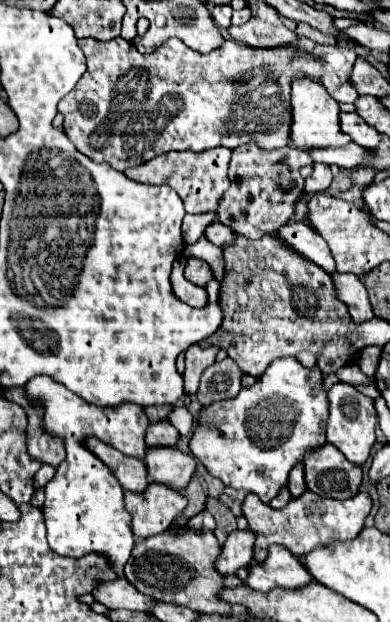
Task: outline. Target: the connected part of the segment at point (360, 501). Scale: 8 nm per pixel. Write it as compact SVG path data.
M306 491L302 497L292 499L284 509L272 509L270 505L262 503L260 497L254 493L248 493L242 503L248 529L254 529L254 533L258 535L256 545L254 545L254 559L258 563L266 561L268 547L274 543L284 545L292 555L302 559L320 545L332 545L336 541L350 541L364 527L364 519L370 513L370 507L372 507L372 501L366 493L358 493L350 499L336 501L336 499L320 497L312 491Z

